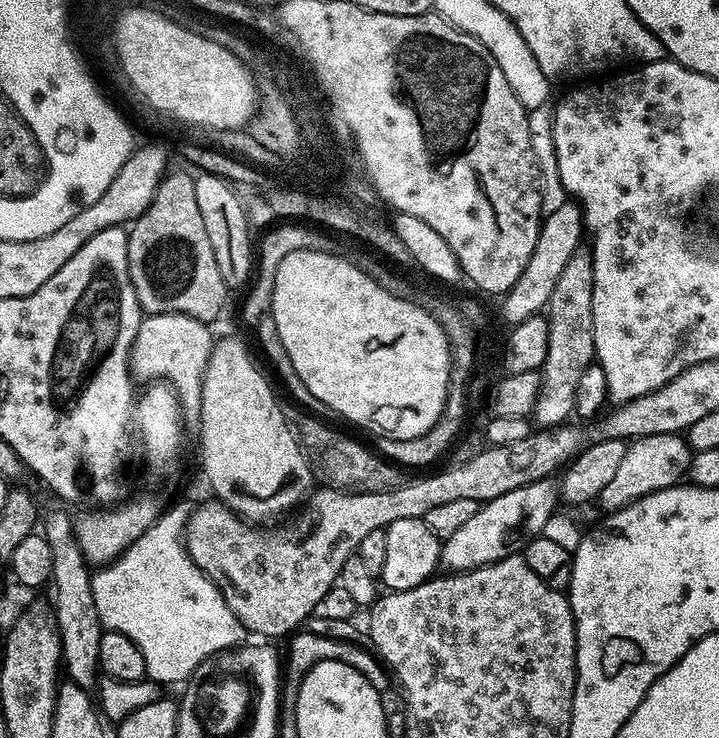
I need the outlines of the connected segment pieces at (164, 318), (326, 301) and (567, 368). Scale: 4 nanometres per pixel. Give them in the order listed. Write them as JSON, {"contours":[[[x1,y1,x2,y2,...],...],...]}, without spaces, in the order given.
{"contours":[[[184,314,145,315,128,356,128,367,137,381,167,382,178,389,180,414,188,426,196,426,200,422,204,371,214,347,214,335,208,328,211,327,205,321]],[[308,249,296,250,286,255,274,277,270,317,274,326,278,326,278,338,282,338,282,346,286,346,286,354,290,354,290,362,294,362,294,370,298,370,298,378,302,378,306,390,310,390,310,394,314,394,314,398,318,398,318,402,325,404,337,417,345,416,350,423,357,424,358,427,365,428,376,436,384,436,385,441,418,438,426,434,426,430,430,430,434,422,438,422,448,397,448,382,452,378,452,345,448,342,448,333,426,310,386,293,366,273,352,266,343,255]],[[581,246,574,250,570,262,566,262,566,267,562,269,562,275,548,299,546,319,549,340,544,364,538,369,540,389,531,415,531,419,541,429,557,427,573,415,574,390,578,388,578,378,582,378,582,370,594,363,593,286,592,250,591,247]]]}

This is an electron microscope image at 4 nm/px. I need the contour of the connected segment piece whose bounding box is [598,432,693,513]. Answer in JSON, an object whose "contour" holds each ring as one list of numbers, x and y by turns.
{"contour":[[671,432,670,434,650,434,639,436,638,439,628,444,622,463,614,479,608,483,598,497,598,504,604,507,605,513,617,512,627,504,633,504,638,498,646,494,654,494,658,490,675,488,687,477,688,467,692,461,693,451,688,446,683,435]]}

